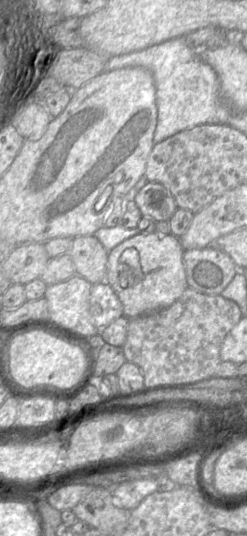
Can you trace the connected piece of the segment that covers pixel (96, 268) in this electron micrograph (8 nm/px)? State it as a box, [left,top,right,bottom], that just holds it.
[68,235,108,285]

